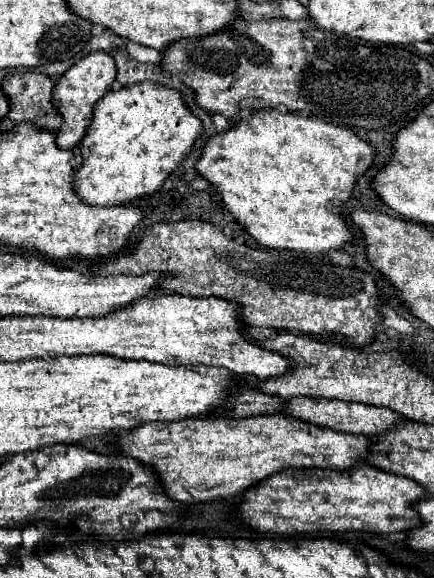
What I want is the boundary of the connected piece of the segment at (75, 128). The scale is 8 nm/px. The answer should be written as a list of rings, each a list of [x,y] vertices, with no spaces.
[[[97,51],[97,53],[91,53],[91,55],[83,57],[79,63],[69,67],[59,77],[59,81],[55,83],[55,89],[53,89],[53,107],[63,117],[63,123],[61,123],[61,127],[55,135],[57,147],[73,149],[73,147],[79,145],[79,141],[83,139],[83,135],[85,135],[85,131],[91,123],[91,113],[93,113],[95,103],[101,99],[103,93],[111,91],[115,75],[117,75],[117,67],[115,67],[113,57],[103,53],[103,51]]]

